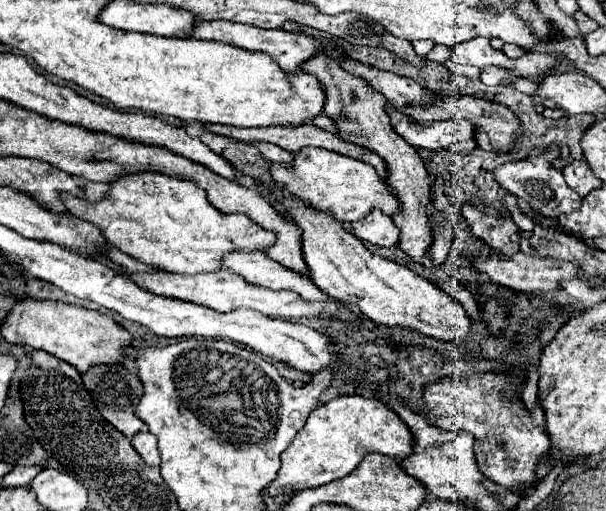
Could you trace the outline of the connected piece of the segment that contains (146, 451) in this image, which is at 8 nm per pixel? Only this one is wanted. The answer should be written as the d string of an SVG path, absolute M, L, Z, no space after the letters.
M143 429L139 435L135 435L131 439L131 443L147 465L159 465L161 463L161 455L159 455L159 449L157 449L157 437L151 431Z

